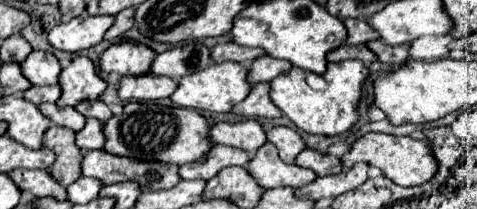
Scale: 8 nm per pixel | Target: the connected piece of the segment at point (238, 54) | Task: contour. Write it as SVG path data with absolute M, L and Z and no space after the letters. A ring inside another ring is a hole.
M233 42L227 44L217 44L211 50L211 60L213 62L225 62L225 60L233 60L239 64L251 64L253 60L257 60L259 56L263 56L261 48L245 48Z

